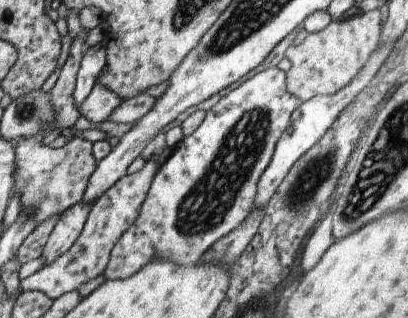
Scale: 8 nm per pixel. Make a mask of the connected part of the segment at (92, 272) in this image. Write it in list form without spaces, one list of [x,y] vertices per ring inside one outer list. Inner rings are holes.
[[[157,156],[145,160],[144,166],[135,173],[125,174],[116,181],[98,200],[92,204],[82,232],[72,248],[57,258],[52,264],[42,267],[33,275],[19,282],[21,291],[42,291],[52,300],[66,292],[72,292],[89,280],[103,274],[111,257],[111,250],[125,230],[128,230],[141,211],[151,182],[159,170]]]

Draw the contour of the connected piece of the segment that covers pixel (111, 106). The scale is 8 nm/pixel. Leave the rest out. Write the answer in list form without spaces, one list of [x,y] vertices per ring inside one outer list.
[[[96,87],[79,104],[79,114],[90,120],[92,124],[98,124],[106,121],[121,101],[115,92]]]

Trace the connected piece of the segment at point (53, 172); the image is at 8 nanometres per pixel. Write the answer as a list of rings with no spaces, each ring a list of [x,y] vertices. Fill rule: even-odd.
[[[38,131],[29,137],[14,140],[15,171],[14,196],[21,195],[22,210],[31,211],[31,216],[38,226],[46,218],[60,218],[64,211],[81,202],[89,178],[97,167],[93,155],[93,143],[77,136],[61,147],[46,145],[42,141],[44,131]]]

